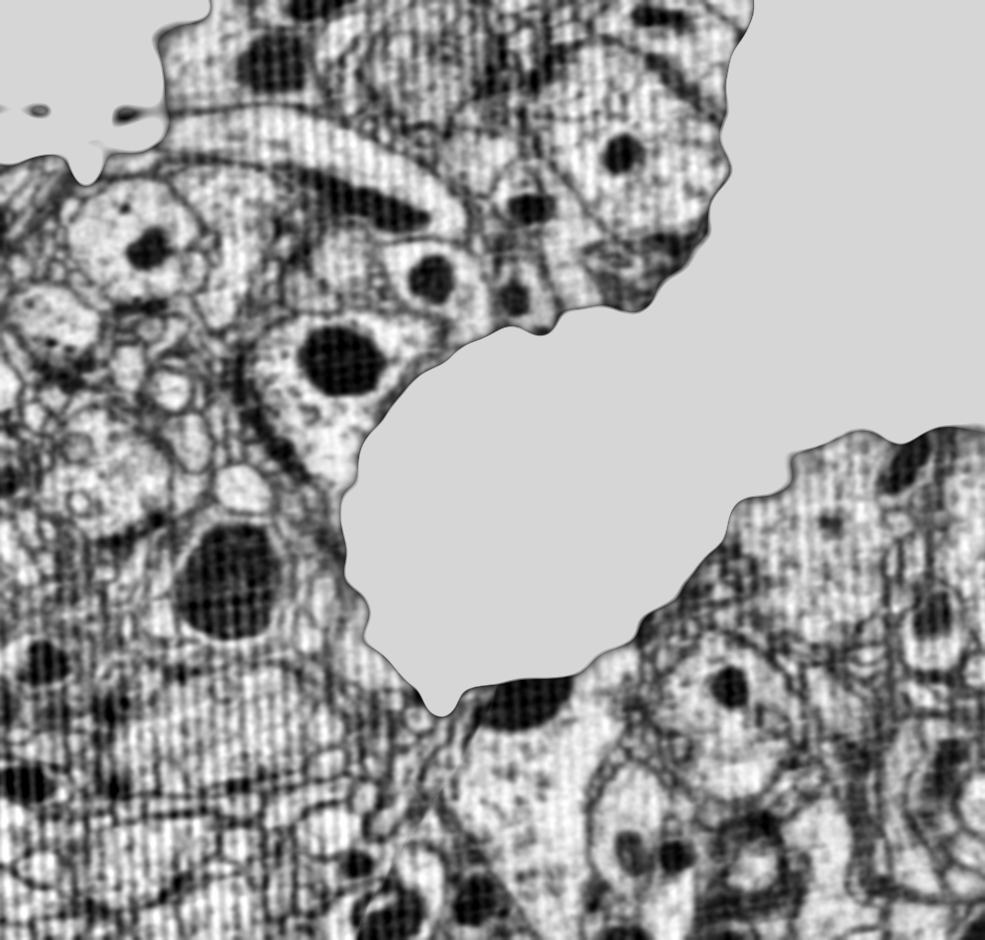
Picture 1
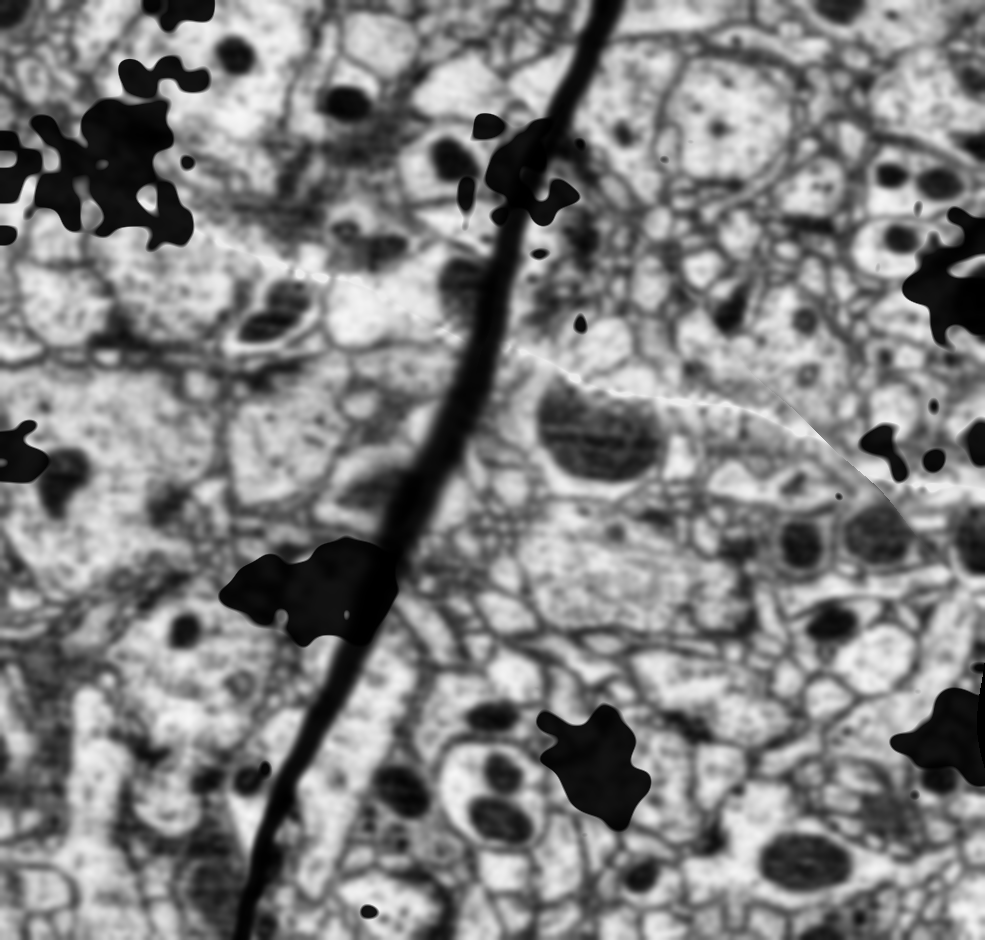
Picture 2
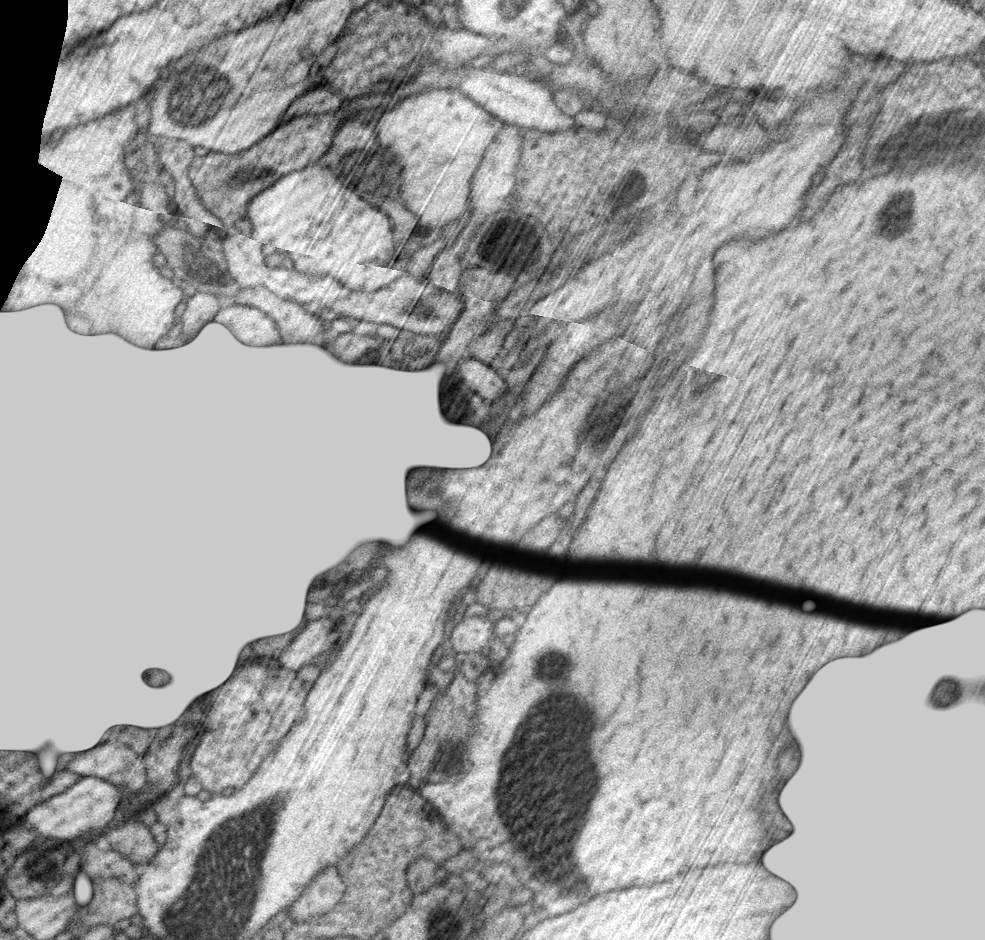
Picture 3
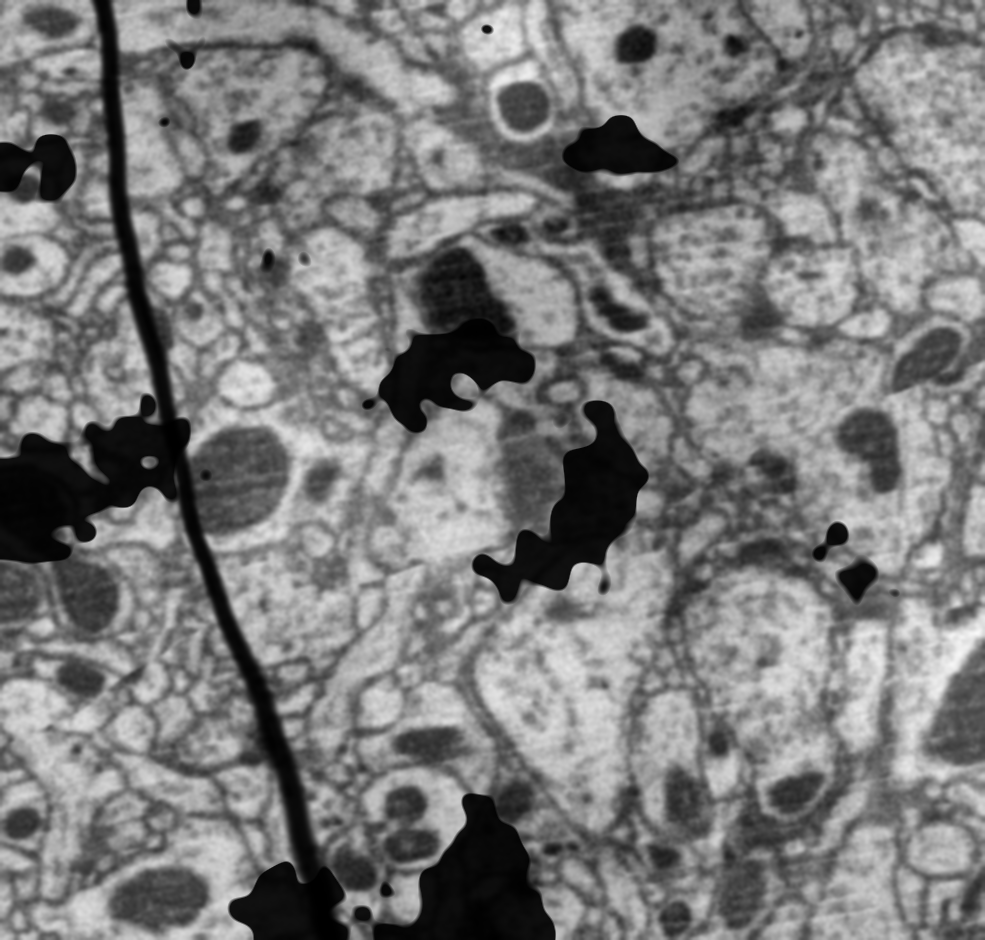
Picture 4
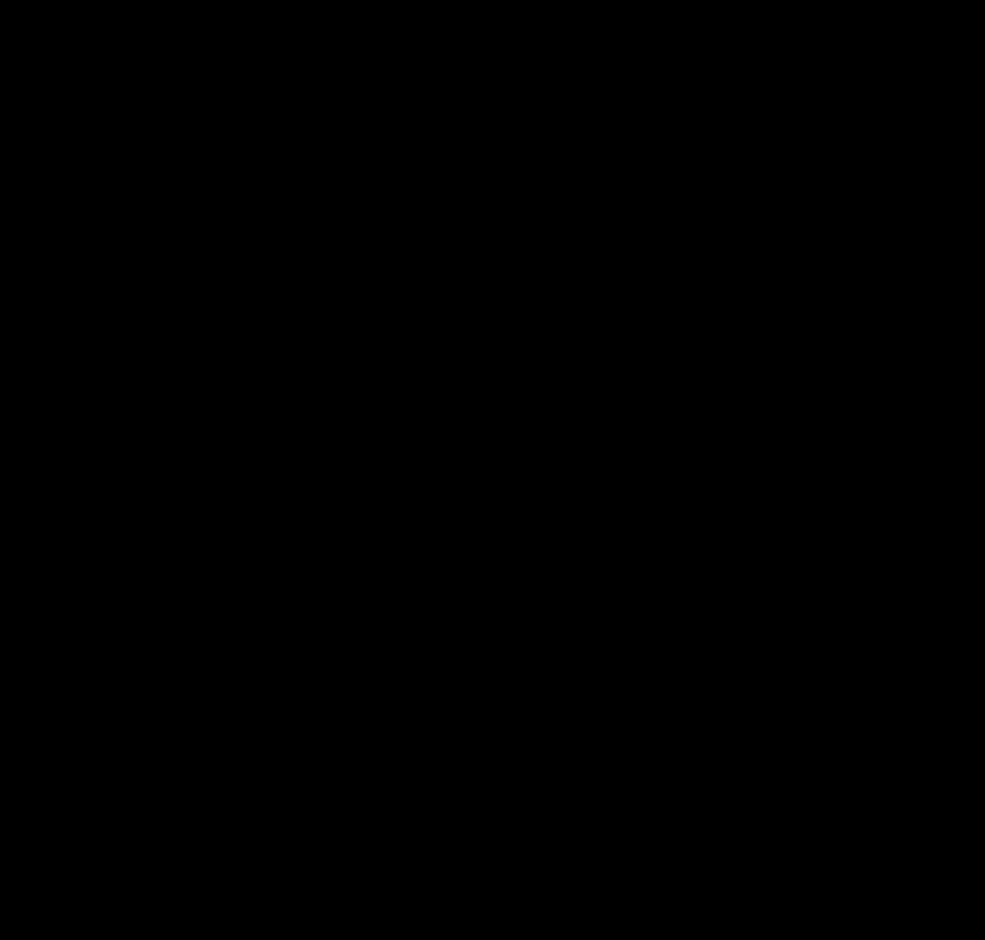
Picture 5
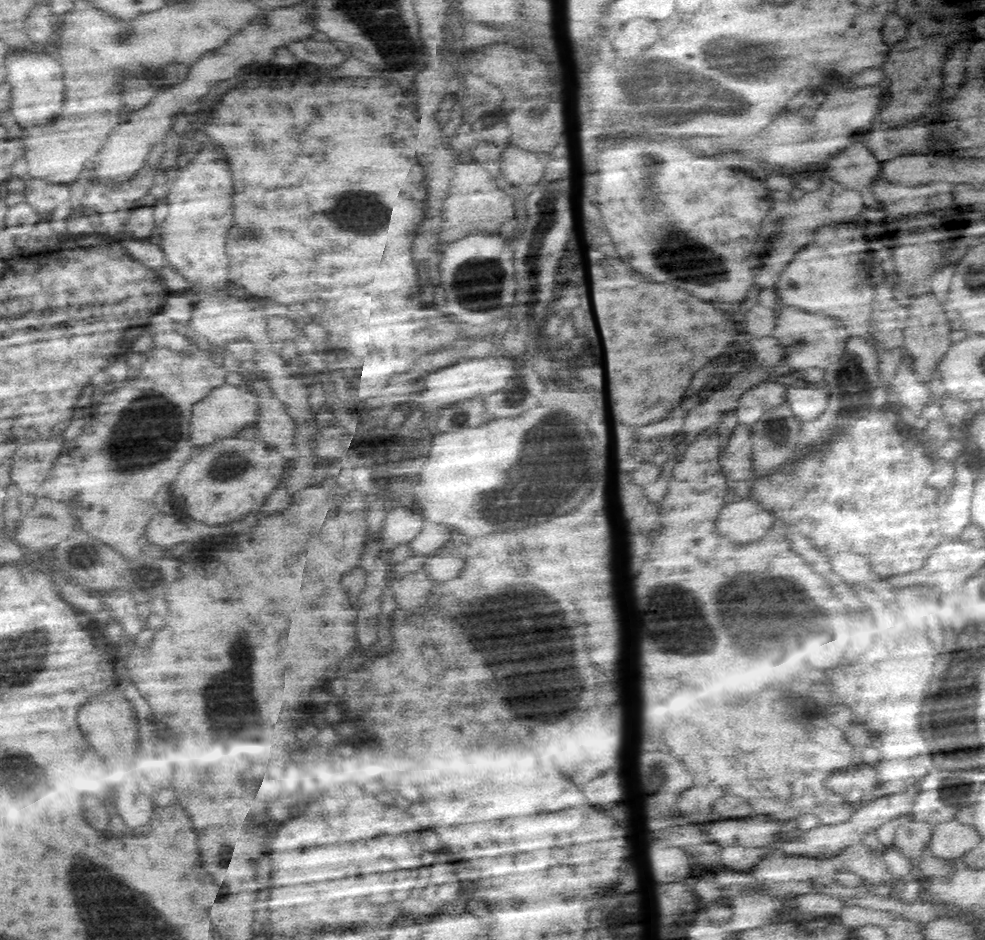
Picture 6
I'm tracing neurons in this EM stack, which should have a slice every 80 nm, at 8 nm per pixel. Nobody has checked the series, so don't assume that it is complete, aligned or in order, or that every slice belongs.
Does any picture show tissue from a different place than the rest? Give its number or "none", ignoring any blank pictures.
3

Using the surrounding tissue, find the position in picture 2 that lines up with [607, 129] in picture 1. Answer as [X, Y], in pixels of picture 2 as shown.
[248, 24]

